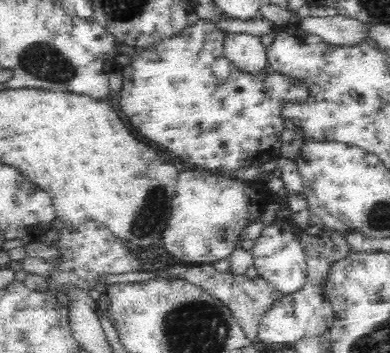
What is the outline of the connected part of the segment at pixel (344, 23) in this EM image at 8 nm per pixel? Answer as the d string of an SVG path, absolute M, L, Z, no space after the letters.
M307 16L298 24L305 33L319 36L324 42L335 46L351 46L367 40L363 23L347 16Z

